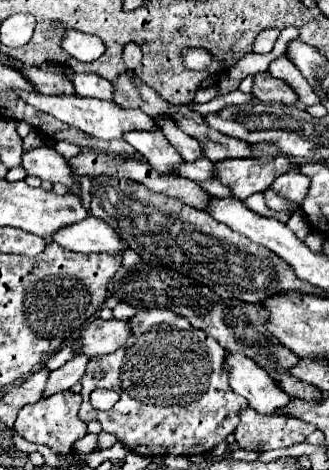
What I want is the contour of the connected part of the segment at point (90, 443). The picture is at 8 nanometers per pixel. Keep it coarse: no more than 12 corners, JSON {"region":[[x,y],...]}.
{"region":[[85,434],[77,444],[77,454],[97,450],[97,434]]}

